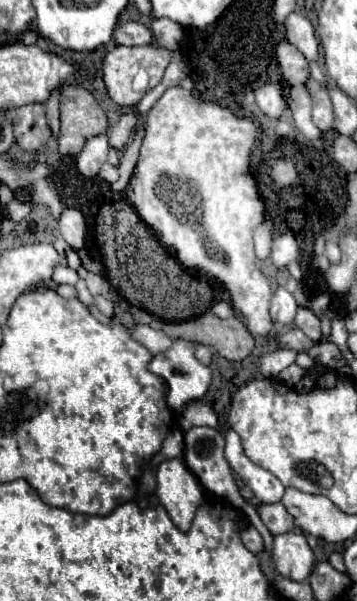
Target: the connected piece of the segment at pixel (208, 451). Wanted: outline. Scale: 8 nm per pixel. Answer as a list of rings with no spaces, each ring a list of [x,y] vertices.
[[[193,427],[193,429],[187,431],[185,443],[187,443],[187,447],[185,447],[183,459],[185,459],[187,467],[189,467],[189,471],[201,481],[201,485],[203,485],[207,491],[211,491],[211,493],[215,493],[215,495],[219,495],[219,497],[225,497],[225,499],[231,501],[235,507],[239,507],[239,509],[245,511],[245,515],[251,519],[251,525],[255,525],[257,531],[263,535],[267,553],[271,553],[273,535],[271,535],[271,533],[267,531],[267,527],[261,523],[261,519],[259,519],[255,507],[249,505],[249,503],[241,497],[241,493],[239,493],[239,489],[237,489],[237,483],[235,483],[235,479],[233,479],[231,467],[229,467],[229,463],[227,463],[225,457],[223,457],[223,445],[225,445],[223,435],[221,435],[217,429],[211,429],[211,427]]]

